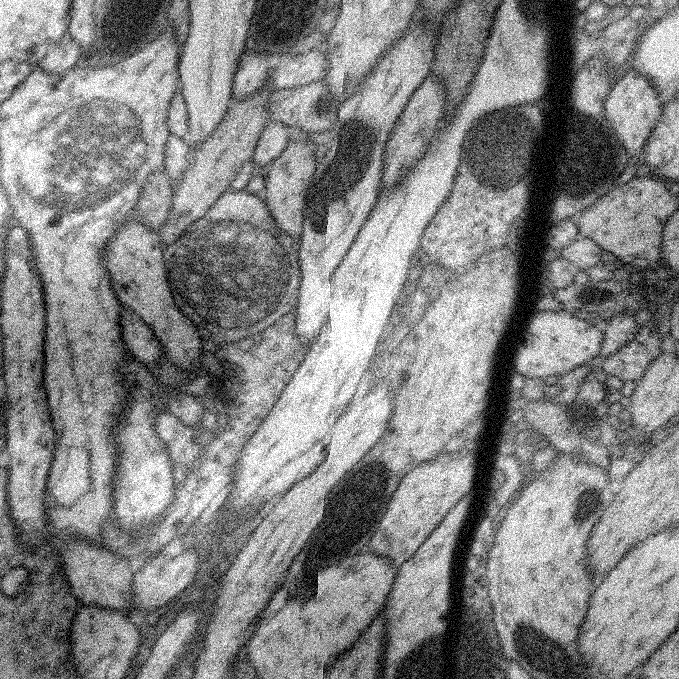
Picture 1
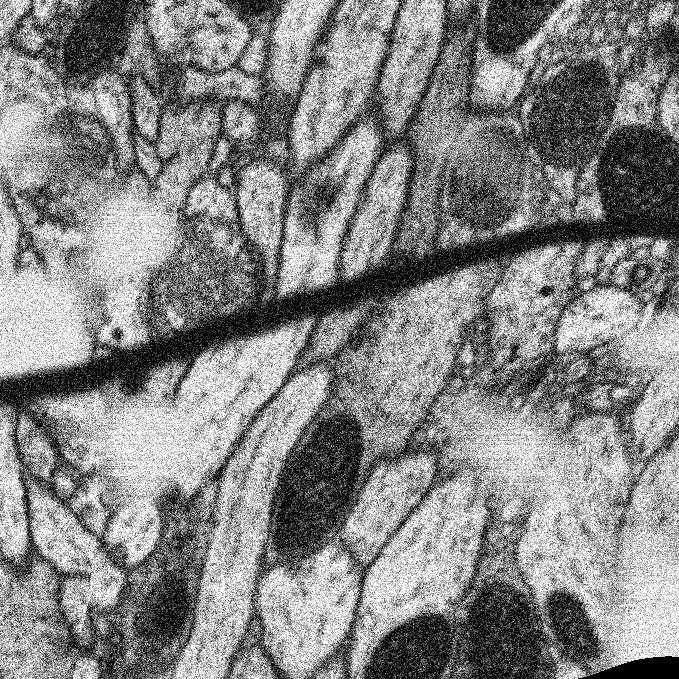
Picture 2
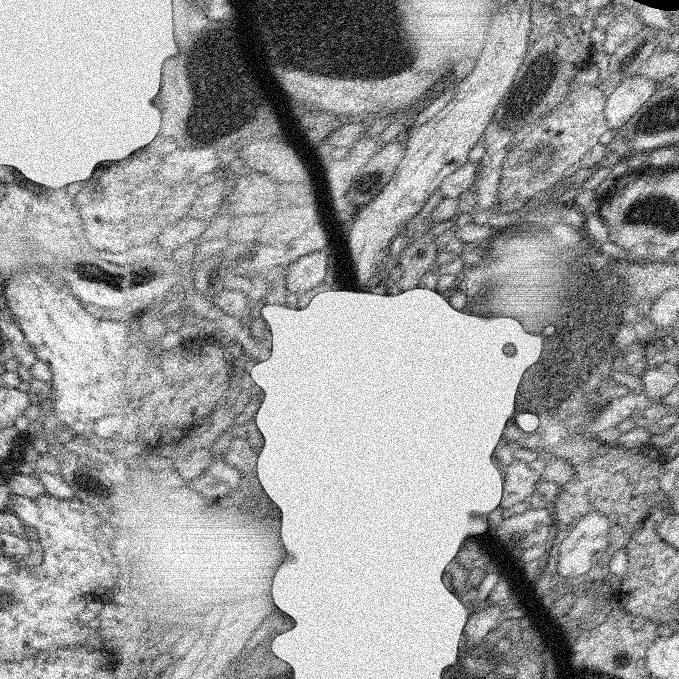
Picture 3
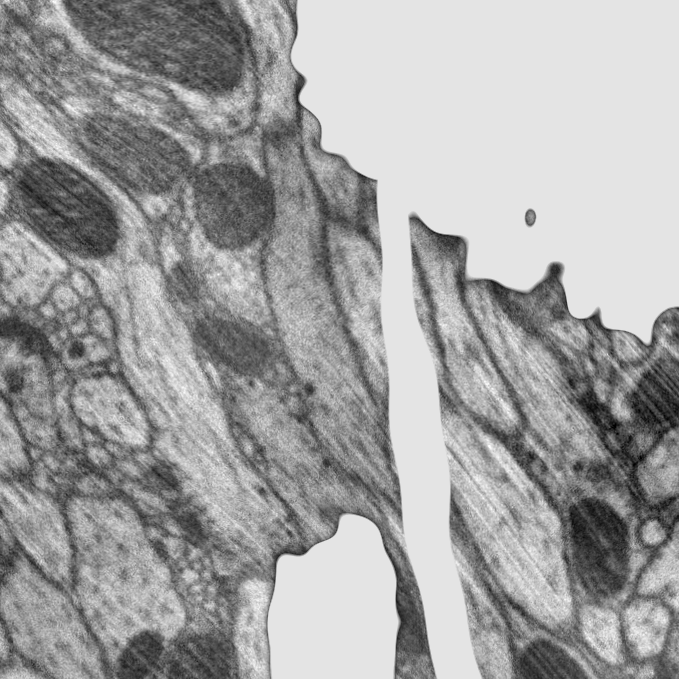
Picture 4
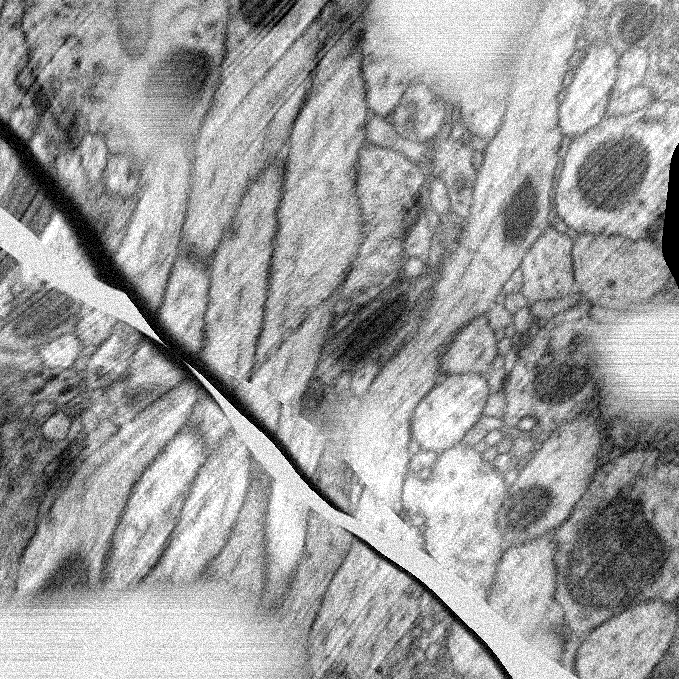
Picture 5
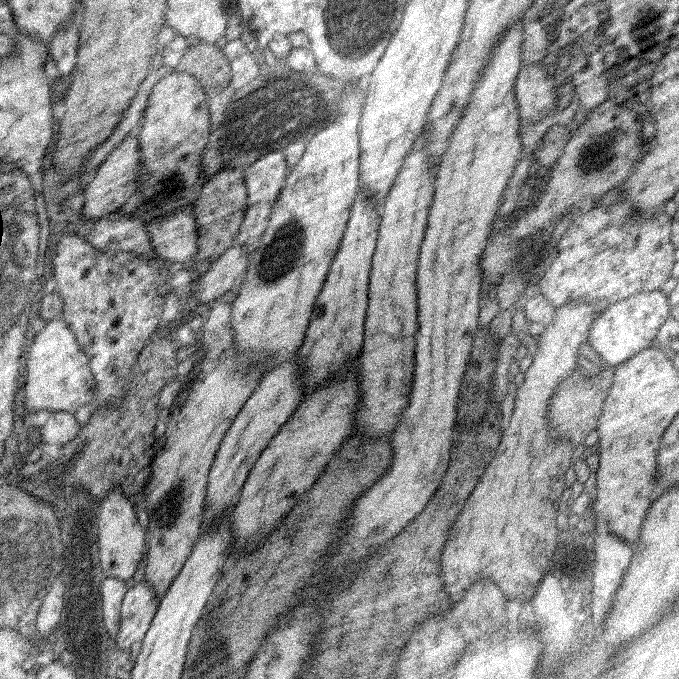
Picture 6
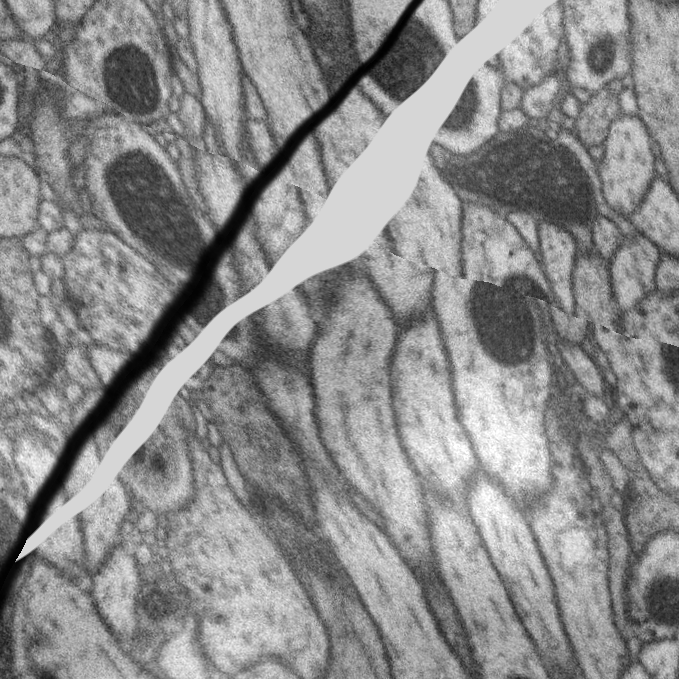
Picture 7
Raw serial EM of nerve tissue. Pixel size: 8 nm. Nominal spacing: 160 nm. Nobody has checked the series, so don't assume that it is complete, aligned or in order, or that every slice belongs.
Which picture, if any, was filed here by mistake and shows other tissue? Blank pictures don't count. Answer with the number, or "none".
3

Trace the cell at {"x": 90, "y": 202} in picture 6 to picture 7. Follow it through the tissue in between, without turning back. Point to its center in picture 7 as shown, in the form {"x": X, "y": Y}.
{"x": 661, "y": 217}

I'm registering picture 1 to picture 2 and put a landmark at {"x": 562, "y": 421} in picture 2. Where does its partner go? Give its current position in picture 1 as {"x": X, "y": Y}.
{"x": 532, "y": 450}

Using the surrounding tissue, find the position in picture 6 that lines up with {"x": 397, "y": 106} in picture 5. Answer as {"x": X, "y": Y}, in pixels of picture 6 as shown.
{"x": 564, "y": 20}

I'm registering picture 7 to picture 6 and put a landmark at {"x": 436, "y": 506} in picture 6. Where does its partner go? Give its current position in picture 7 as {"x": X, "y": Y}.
{"x": 323, "y": 551}

